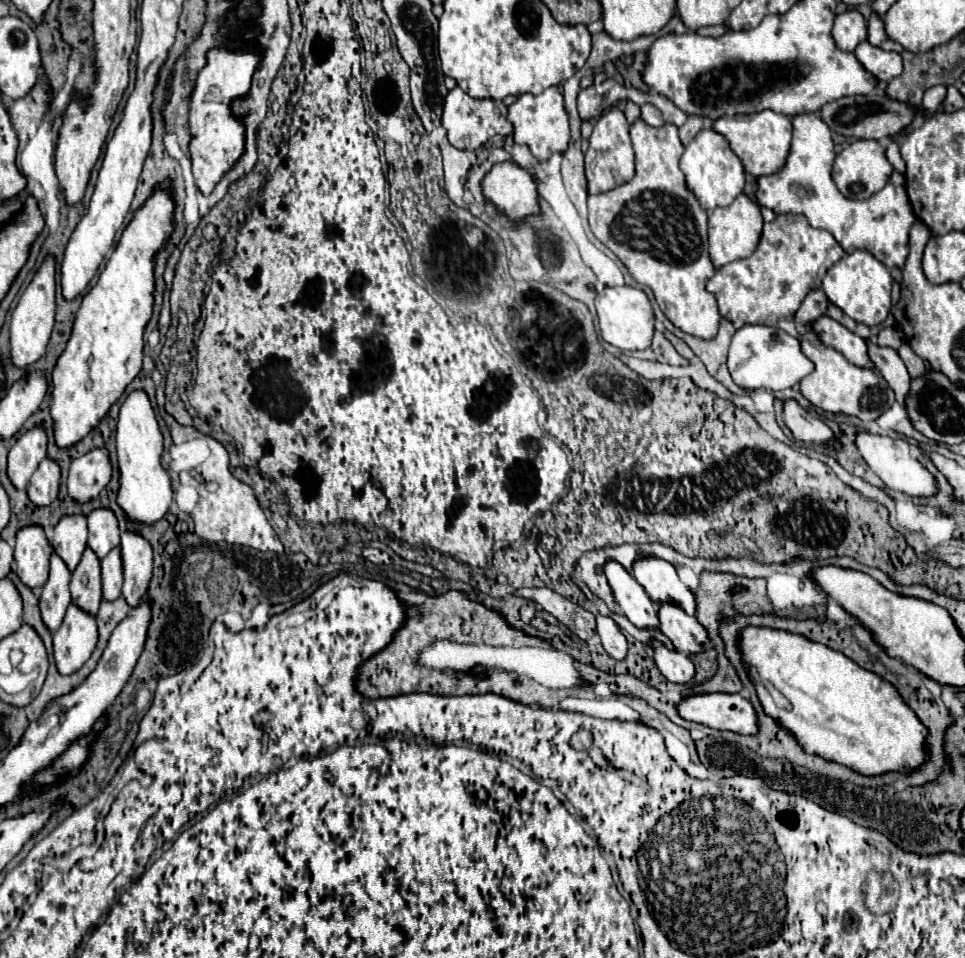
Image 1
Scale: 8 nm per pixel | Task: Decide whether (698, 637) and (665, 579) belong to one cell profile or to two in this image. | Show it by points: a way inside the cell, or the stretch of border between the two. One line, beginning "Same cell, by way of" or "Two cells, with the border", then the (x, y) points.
Two cells, with the border (657, 605), (659, 603), (664, 602), (676, 604), (676, 606), (680, 606), (680, 608), (684, 610), (686, 614), (695, 616)

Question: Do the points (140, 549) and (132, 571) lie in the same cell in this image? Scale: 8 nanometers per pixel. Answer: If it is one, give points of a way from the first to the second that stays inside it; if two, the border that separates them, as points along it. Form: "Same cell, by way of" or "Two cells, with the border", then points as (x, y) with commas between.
Same cell, by way of (133, 558)

